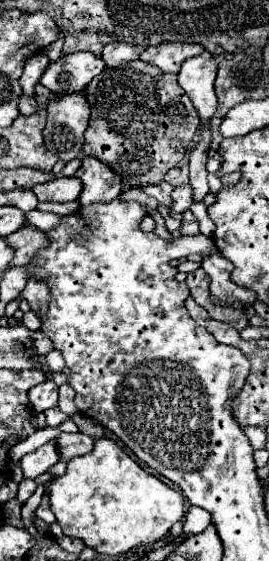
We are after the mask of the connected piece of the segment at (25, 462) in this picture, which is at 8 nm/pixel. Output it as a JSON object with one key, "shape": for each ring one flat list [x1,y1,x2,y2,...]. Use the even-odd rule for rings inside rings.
{"shape":[[55,441,45,443,43,447,39,447,37,451,25,455,21,459,21,467,23,467,23,477,25,479,35,479,41,473,49,471,49,467,53,467,59,461,59,449]]}

